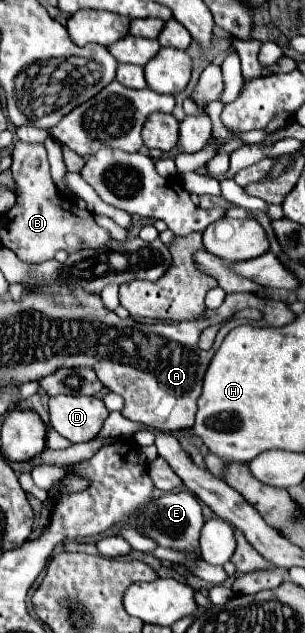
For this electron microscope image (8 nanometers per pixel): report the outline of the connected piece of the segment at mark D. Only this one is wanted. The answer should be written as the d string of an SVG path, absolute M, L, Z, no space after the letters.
M55 395L49 399L49 415L57 433L71 443L83 443L99 435L109 411L99 397Z

